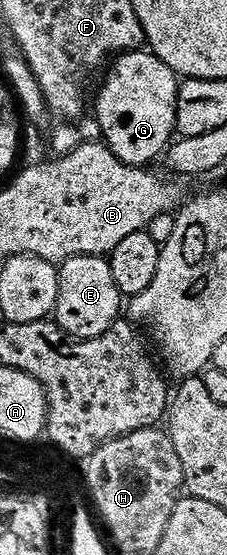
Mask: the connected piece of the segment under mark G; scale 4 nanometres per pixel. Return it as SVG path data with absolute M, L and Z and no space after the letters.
M140 48L119 55L111 66L107 71L108 79L105 80L104 87L96 98L94 111L103 141L114 152L114 156L118 156L118 160L122 160L126 165L151 167L152 161L167 151L176 134L176 105L181 79L159 56Z

